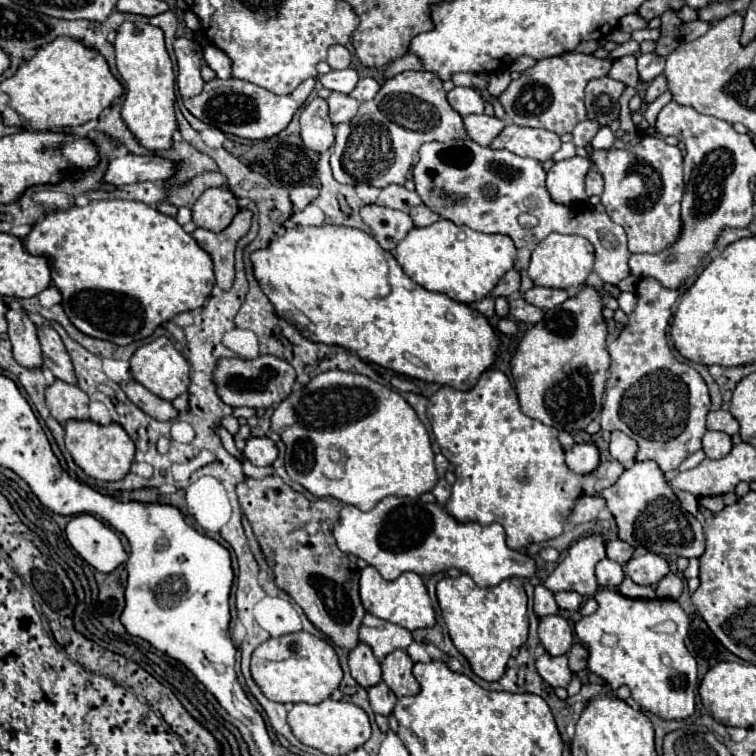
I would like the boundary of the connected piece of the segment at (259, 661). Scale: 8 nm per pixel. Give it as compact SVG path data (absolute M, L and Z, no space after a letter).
M304 630L294 634L284 634L278 638L268 638L266 642L262 642L252 652L250 672L254 682L262 690L262 694L268 700L282 702L282 704L288 704L288 702L320 704L322 700L330 698L332 690L336 690L342 680L342 668L334 648L328 642Z

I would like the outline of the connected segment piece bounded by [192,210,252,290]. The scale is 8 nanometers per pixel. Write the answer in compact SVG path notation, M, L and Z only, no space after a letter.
M240 210L232 224L224 228L222 232L210 232L204 228L194 230L196 242L210 254L214 262L214 274L216 274L216 286L222 290L230 290L234 282L234 250L236 242L250 230L252 214L246 210Z

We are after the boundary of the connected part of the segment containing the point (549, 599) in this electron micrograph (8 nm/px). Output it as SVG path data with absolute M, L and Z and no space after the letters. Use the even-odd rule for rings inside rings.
M536 586L534 592L534 614L538 618L542 616L550 616L550 614L558 614L558 604L554 600L554 594L550 590L546 590L544 586Z

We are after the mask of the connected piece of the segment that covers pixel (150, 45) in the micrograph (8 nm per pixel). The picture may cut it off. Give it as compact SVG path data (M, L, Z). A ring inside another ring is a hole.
M124 22L118 30L116 42L116 66L126 84L126 96L120 110L122 120L128 130L134 134L140 146L148 150L168 150L172 146L172 134L178 130L178 122L174 116L174 68L172 60L164 48L164 36L160 28L150 24L132 24Z

